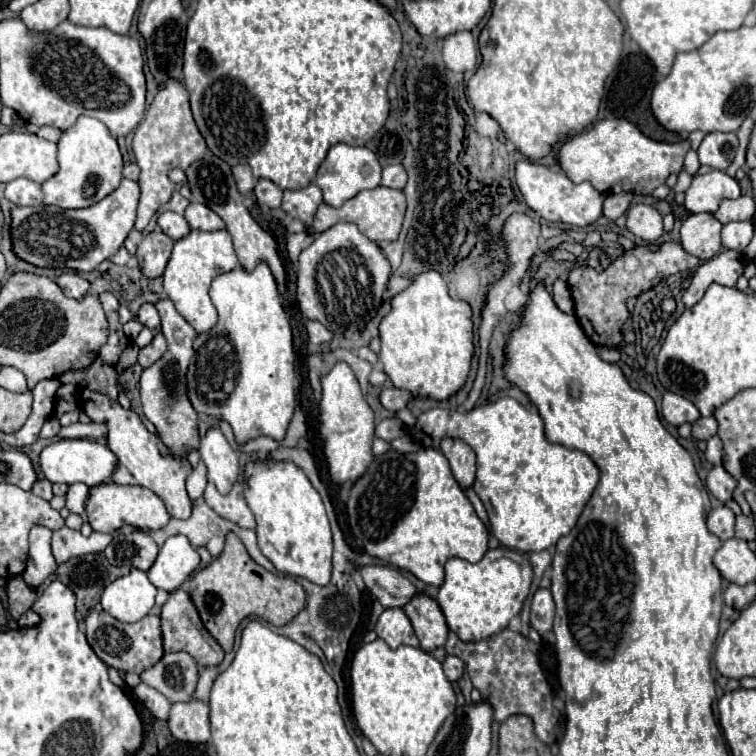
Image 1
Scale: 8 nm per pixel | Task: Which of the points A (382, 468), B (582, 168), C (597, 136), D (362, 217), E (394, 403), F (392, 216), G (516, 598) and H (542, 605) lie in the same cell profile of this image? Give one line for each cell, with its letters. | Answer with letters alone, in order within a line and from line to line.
A
B C
D F
E
G
H

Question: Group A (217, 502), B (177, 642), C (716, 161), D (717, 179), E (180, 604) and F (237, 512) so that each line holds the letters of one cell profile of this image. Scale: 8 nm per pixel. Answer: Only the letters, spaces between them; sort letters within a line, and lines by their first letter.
A F
B E
C
D

